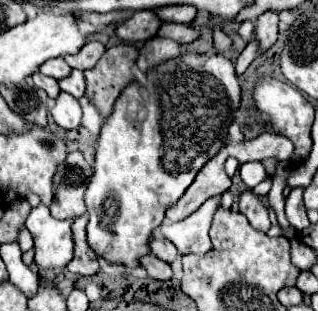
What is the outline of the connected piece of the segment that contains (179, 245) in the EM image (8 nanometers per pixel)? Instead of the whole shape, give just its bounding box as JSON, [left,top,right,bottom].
[154,197,220,253]

